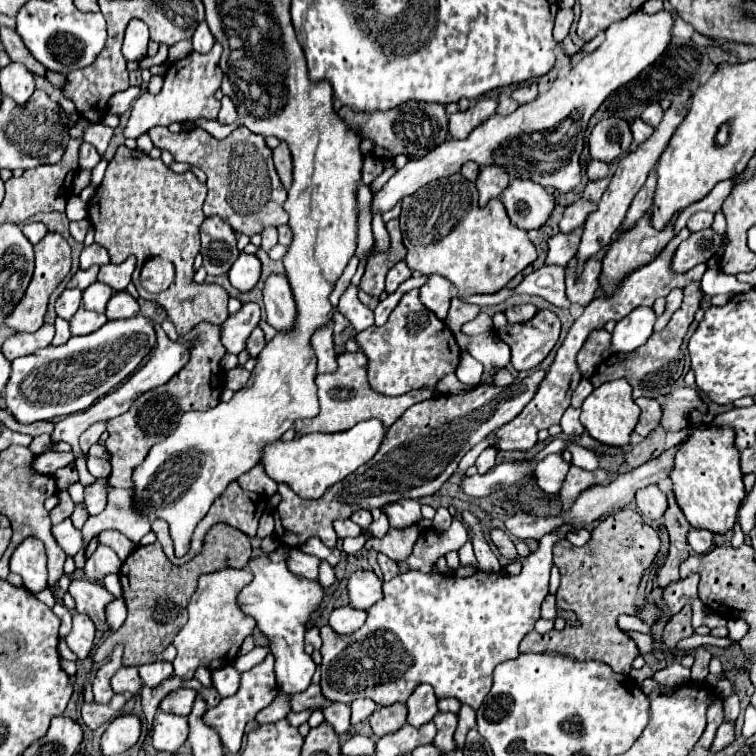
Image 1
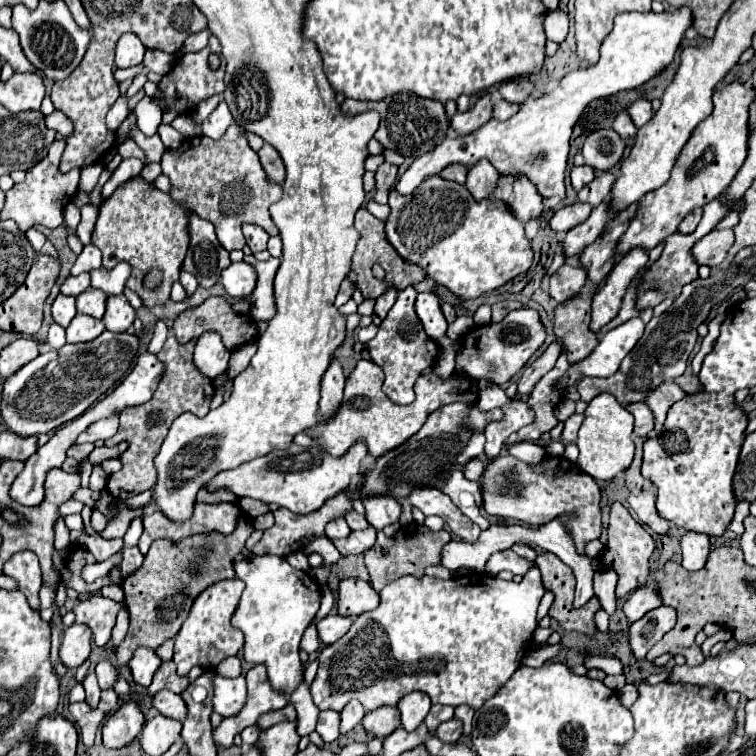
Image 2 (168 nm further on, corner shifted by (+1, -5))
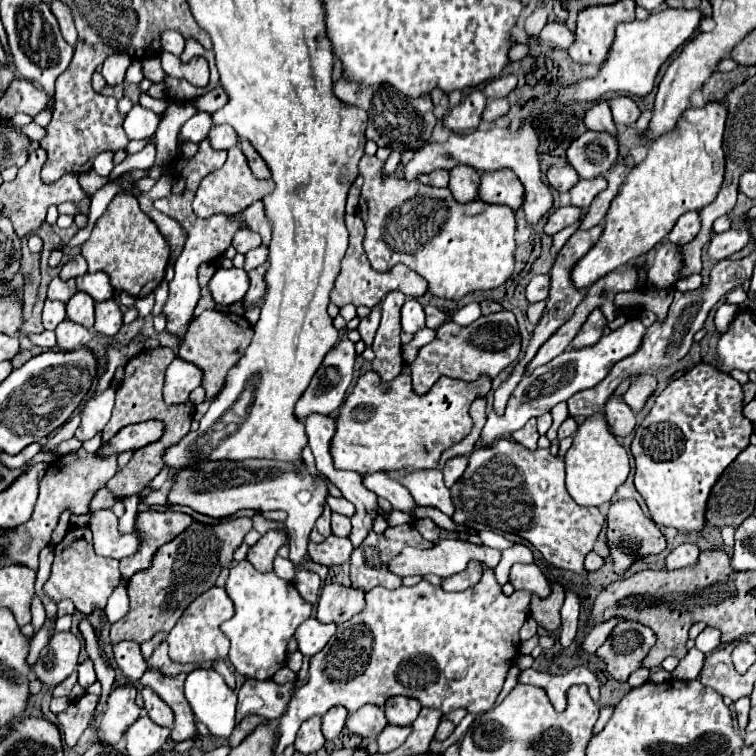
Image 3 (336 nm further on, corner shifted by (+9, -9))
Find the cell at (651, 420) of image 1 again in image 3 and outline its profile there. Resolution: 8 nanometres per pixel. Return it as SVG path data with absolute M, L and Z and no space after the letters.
M612 396L606 402L606 420L616 436L628 436L636 428L636 414L624 404L624 400Z

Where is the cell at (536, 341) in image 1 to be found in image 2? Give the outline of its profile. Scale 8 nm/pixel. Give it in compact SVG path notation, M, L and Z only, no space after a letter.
M520 308L508 312L508 316L498 324L486 324L470 330L460 340L462 348L456 354L456 370L464 370L472 378L490 378L496 384L508 382L528 358L544 344L546 330L538 320L538 312L532 308Z

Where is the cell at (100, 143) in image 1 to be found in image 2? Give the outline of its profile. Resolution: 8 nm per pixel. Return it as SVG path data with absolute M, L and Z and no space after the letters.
M52 112L50 116L46 116L46 126L60 136L66 136L72 130L72 122L62 112Z

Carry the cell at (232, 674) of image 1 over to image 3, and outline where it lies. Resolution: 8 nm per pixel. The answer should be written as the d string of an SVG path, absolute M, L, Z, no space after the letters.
M196 668L184 686L186 700L196 720L208 726L214 736L228 738L236 726L236 692L212 668Z

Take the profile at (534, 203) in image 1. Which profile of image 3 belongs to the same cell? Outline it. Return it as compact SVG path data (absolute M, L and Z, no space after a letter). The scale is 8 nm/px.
M512 170L488 172L482 174L478 196L484 202L506 204L512 210L518 210L524 202L524 184L520 184L520 178L514 176Z

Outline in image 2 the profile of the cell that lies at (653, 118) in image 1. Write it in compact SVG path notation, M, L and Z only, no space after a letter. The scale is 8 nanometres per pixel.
M636 100L634 104L628 106L628 114L630 114L634 126L640 128L652 118L652 106L650 106L648 100Z

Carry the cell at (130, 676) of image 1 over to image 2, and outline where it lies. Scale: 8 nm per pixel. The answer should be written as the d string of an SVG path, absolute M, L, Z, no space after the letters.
M100 660L98 664L96 664L96 678L98 678L98 684L100 684L100 688L104 690L104 688L112 688L114 686L114 682L116 682L116 678L118 678L118 670L116 670L116 666L112 666L108 660Z

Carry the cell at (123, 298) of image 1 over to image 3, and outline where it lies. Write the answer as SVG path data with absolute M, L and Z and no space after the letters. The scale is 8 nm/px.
M104 300L104 302L96 302L96 324L94 330L106 336L114 336L118 334L122 326L122 308L118 306L118 302L112 300Z

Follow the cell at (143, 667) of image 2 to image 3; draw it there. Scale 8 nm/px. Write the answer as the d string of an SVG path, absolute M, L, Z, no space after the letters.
M120 642L114 646L114 658L118 668L124 672L124 676L130 682L140 682L140 676L148 670L146 660L140 652L140 646L136 642Z

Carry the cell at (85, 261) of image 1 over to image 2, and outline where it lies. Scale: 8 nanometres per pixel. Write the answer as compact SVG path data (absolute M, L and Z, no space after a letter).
M88 244L88 246L84 246L84 250L80 252L80 256L78 256L76 264L72 266L70 274L72 274L72 276L78 276L78 274L82 274L82 272L90 272L90 270L100 268L100 266L102 266L100 250L98 250L94 244Z

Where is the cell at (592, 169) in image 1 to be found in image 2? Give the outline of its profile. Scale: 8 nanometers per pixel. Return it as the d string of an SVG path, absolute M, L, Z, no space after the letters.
M574 166L570 170L570 182L572 182L572 188L578 192L582 186L590 184L594 180L594 170L588 168L588 166Z

